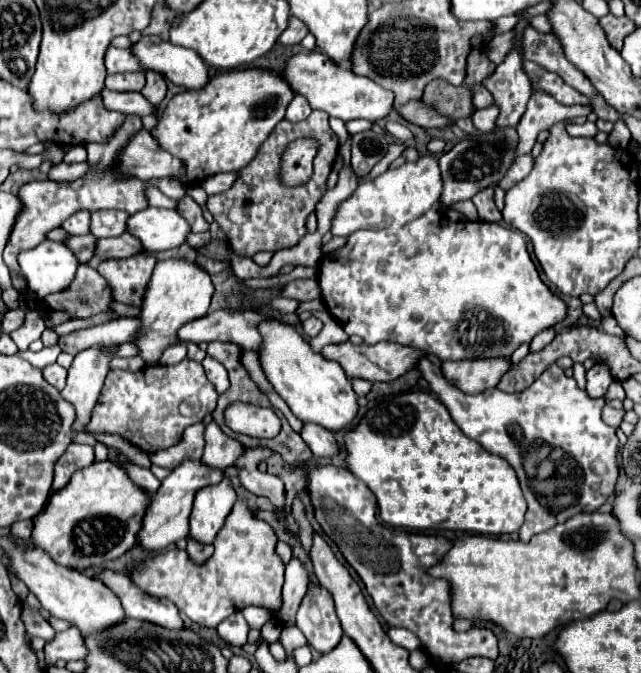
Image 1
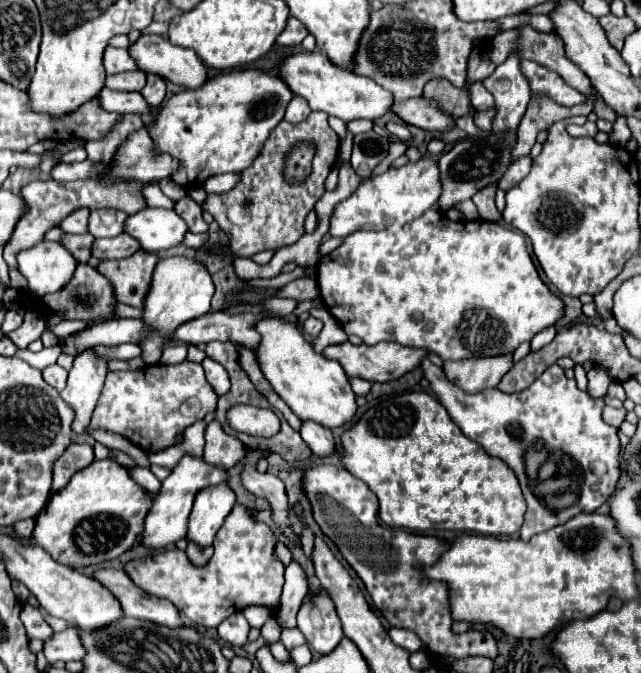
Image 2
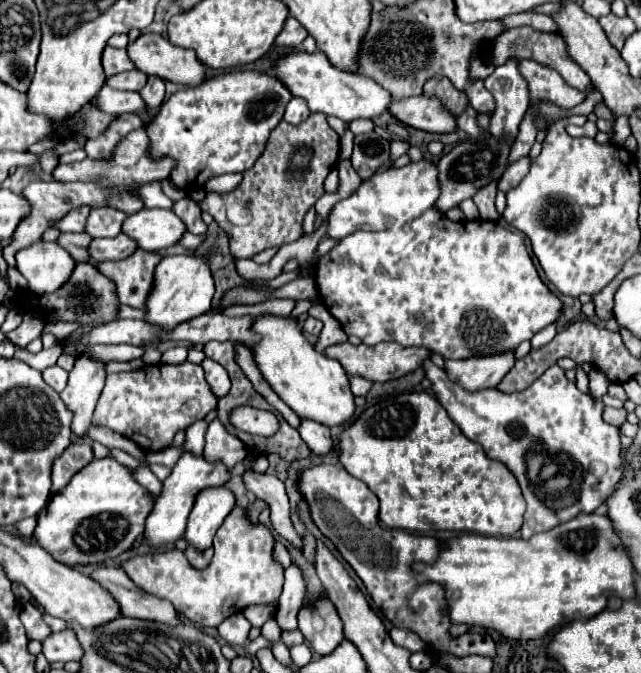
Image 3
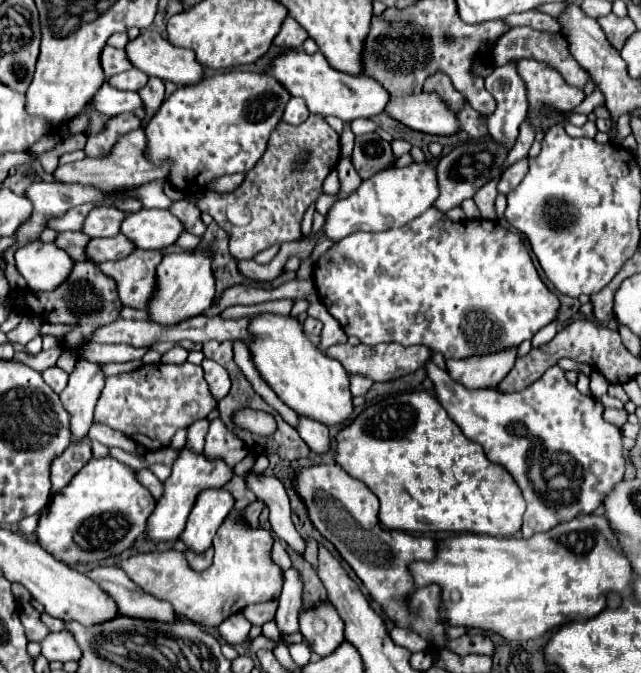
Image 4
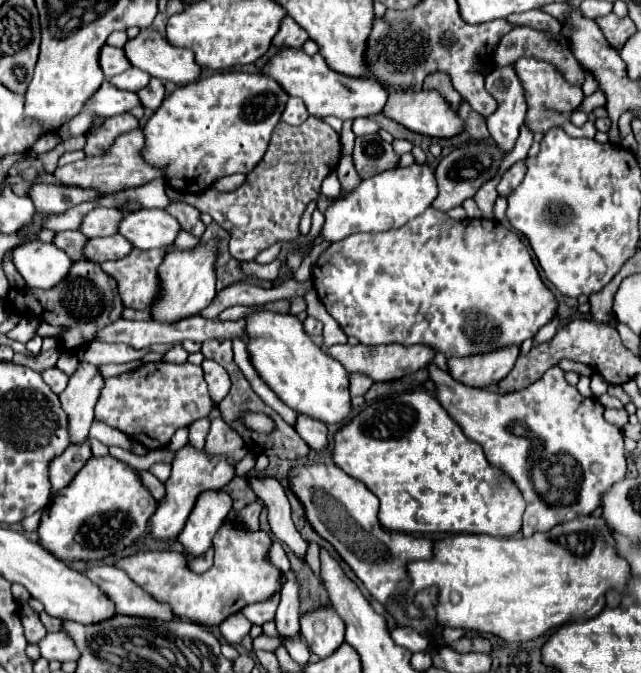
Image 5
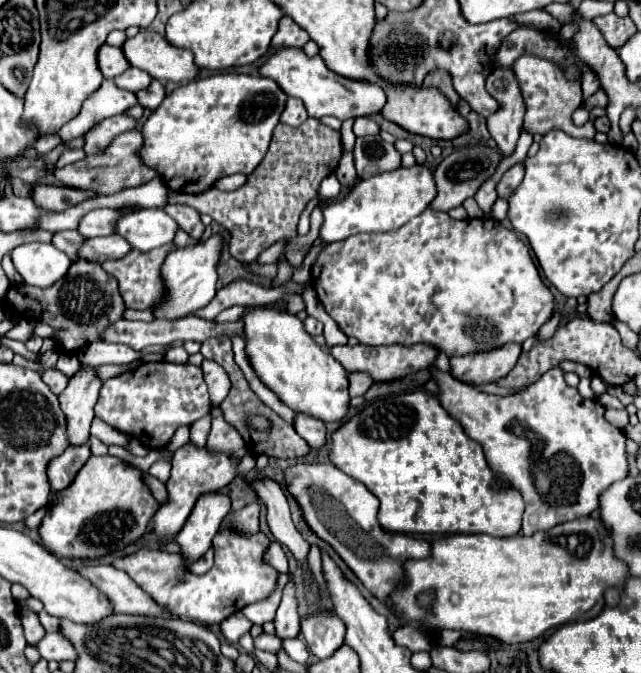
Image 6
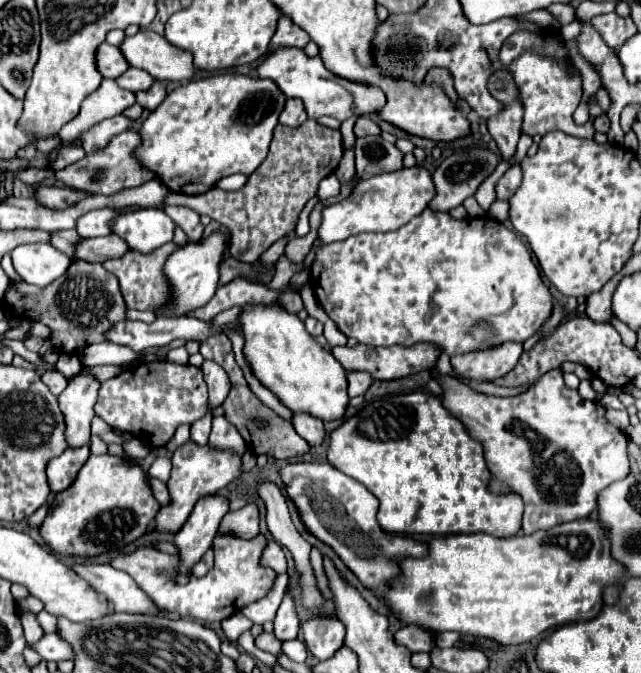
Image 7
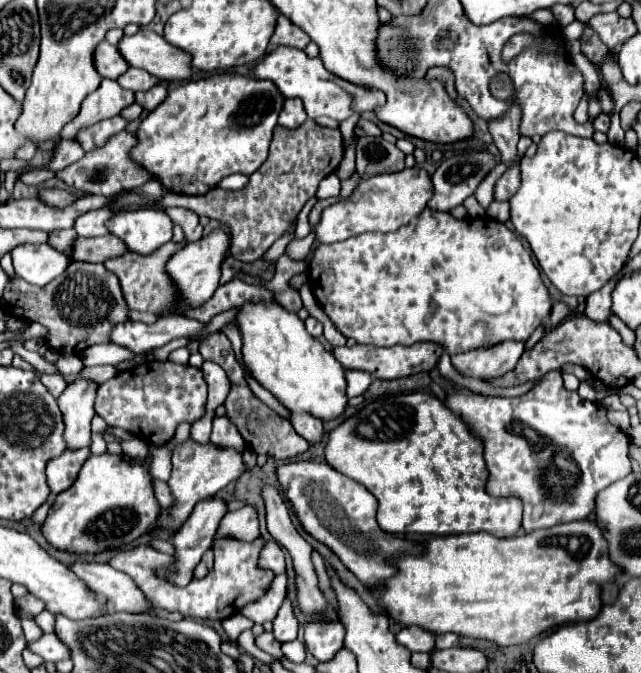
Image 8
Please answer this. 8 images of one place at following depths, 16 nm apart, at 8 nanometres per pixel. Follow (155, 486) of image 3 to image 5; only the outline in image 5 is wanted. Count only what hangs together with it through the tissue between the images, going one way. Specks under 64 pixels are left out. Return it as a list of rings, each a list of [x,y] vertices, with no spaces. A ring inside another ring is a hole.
[[[142,472],[142,482],[148,486],[148,490],[152,492],[152,496],[156,500],[162,500],[164,498],[164,484],[156,476],[152,476],[150,472]]]

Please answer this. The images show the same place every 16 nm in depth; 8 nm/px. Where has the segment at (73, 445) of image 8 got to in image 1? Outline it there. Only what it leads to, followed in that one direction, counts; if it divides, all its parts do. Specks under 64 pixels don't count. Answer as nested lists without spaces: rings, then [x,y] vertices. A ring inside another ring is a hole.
[[[92,346],[88,350],[82,350],[76,354],[70,370],[68,370],[68,382],[66,388],[60,392],[66,402],[70,402],[76,410],[74,420],[74,432],[84,432],[92,408],[100,396],[100,388],[104,384],[104,378],[108,374],[110,356],[106,352],[100,352],[102,346]]]

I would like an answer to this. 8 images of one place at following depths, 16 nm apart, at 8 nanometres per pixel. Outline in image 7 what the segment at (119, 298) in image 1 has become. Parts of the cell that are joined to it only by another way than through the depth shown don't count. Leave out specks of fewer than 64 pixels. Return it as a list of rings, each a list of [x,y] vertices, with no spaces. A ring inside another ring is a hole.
[[[164,246],[150,254],[126,252],[122,258],[104,262],[104,268],[108,272],[116,274],[116,278],[120,280],[120,290],[122,290],[122,296],[124,296],[128,308],[156,312],[156,308],[164,308],[164,304],[172,302],[172,286],[168,284],[168,278],[164,276],[164,260],[168,260],[168,256],[172,252],[176,252],[178,248],[180,246]]]

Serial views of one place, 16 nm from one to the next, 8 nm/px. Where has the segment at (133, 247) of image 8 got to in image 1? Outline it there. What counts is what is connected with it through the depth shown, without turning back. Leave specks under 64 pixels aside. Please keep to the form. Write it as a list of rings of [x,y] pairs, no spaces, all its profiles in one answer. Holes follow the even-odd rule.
[[[144,208],[128,218],[126,232],[136,236],[144,250],[160,252],[180,246],[190,232],[190,226],[176,210]]]

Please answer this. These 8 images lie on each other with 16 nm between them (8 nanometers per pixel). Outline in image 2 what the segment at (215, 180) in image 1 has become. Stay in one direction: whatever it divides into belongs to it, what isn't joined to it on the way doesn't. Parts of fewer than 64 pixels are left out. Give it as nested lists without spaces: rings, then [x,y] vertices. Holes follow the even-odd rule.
[[[240,174],[214,176],[212,180],[208,180],[208,184],[204,184],[204,190],[206,190],[208,194],[212,194],[212,192],[220,194],[220,192],[228,192],[228,190],[232,190],[238,182],[240,182]]]

